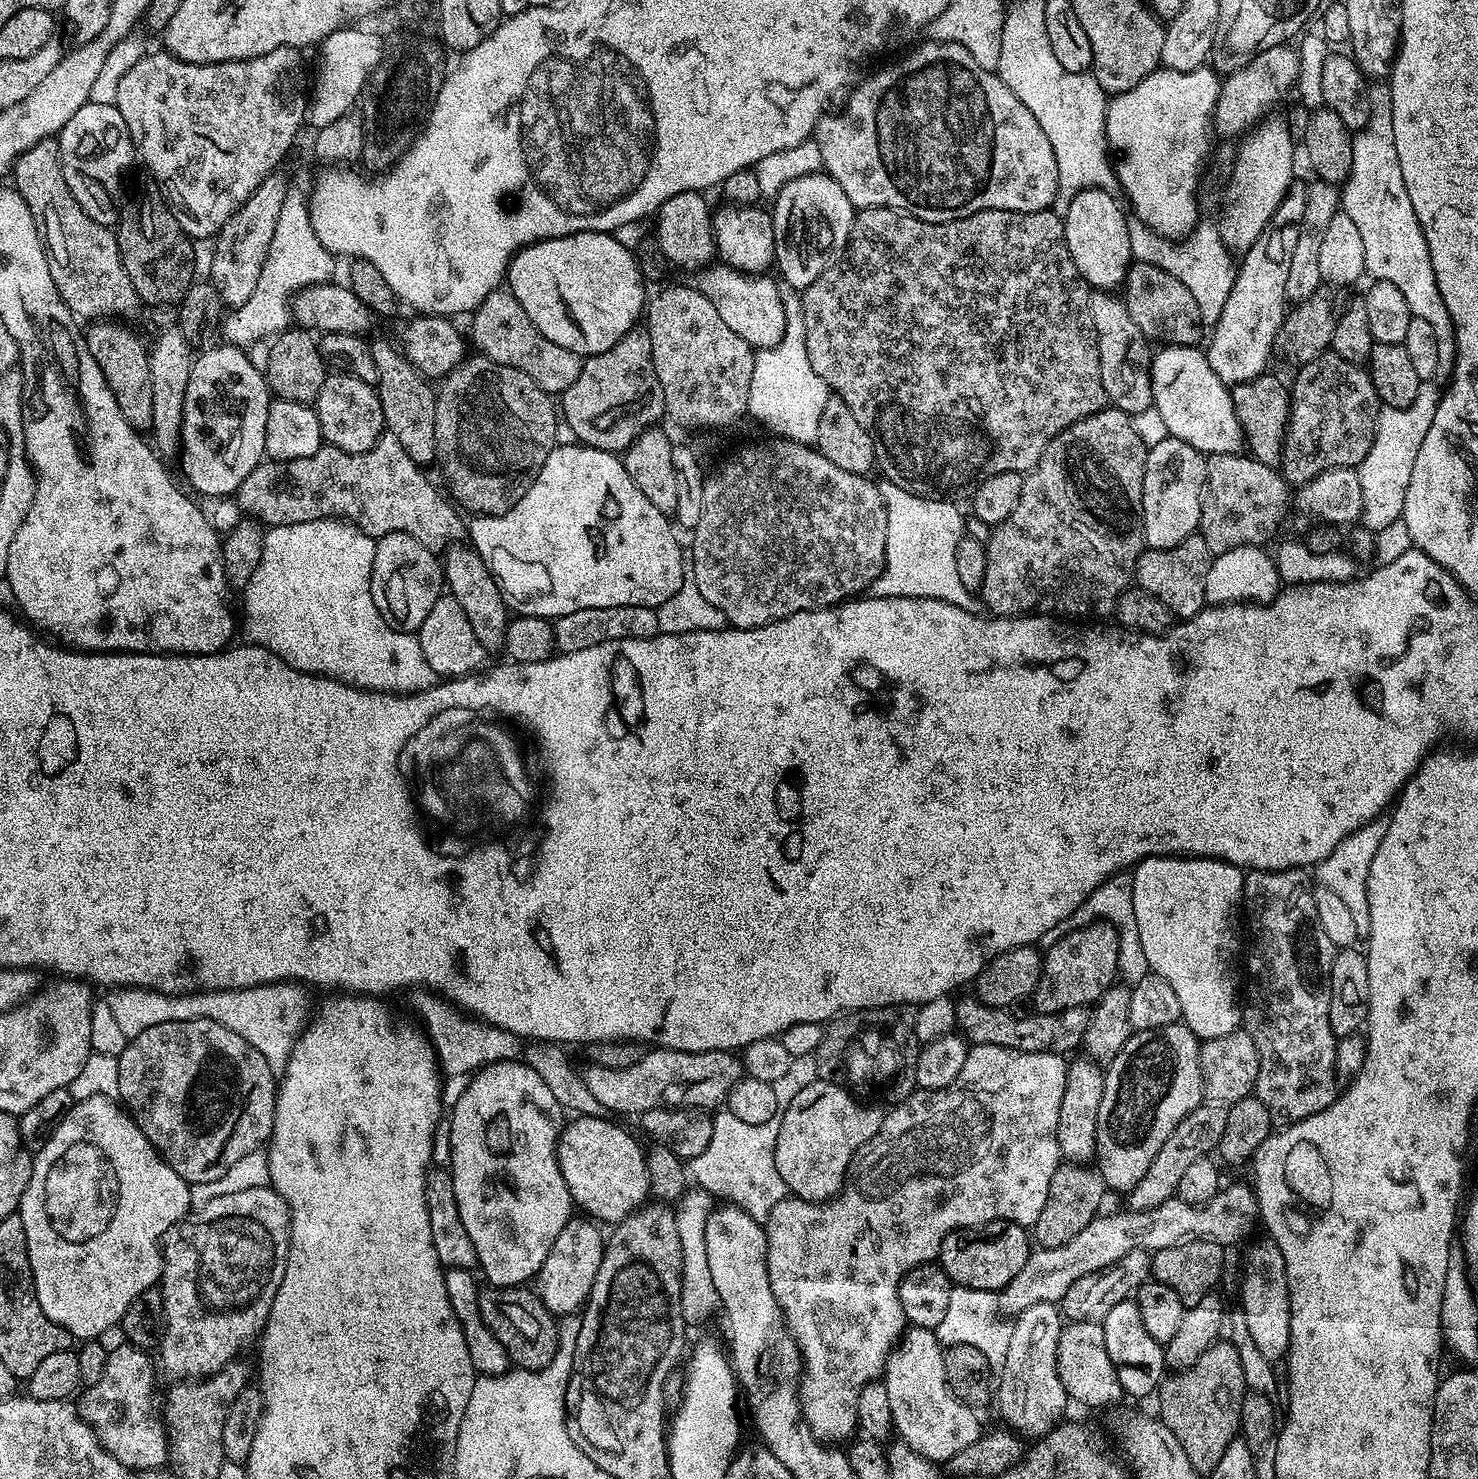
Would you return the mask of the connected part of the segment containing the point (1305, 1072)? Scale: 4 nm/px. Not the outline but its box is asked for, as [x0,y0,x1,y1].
[1242,868,1338,1124]

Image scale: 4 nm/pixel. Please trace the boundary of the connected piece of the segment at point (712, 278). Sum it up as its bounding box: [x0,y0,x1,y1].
[694,262,786,350]

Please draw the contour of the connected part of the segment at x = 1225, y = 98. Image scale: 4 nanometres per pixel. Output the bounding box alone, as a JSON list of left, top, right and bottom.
[1212,44,1300,137]

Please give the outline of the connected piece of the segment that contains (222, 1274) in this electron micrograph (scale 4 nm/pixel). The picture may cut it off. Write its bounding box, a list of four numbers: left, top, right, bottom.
[158,1186,288,1382]

